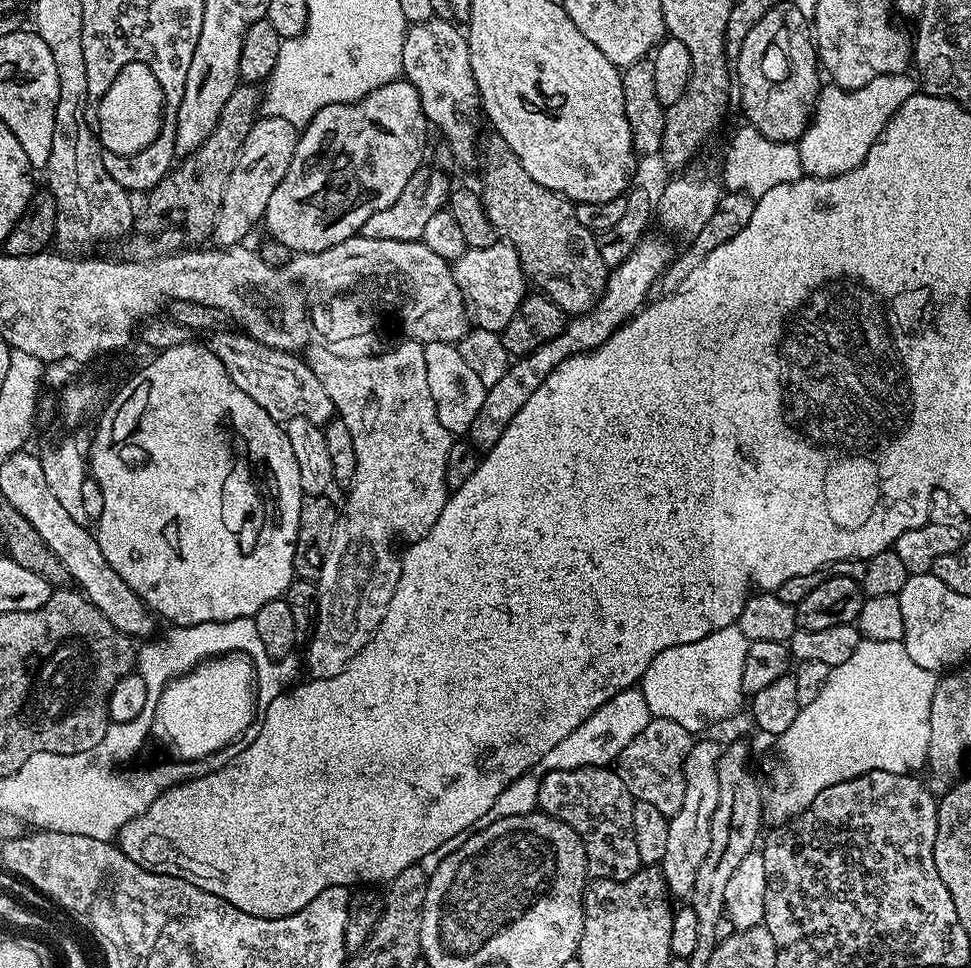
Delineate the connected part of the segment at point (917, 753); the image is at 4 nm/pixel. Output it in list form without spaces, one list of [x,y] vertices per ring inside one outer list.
[[[861,639],[858,650],[854,650],[854,654],[850,654],[850,658],[846,658],[846,662],[842,662],[842,666],[831,669],[826,678],[826,686],[822,686],[818,698],[814,698],[814,702],[810,702],[810,706],[800,709],[798,718],[794,718],[794,722],[780,736],[775,737],[776,756],[780,761],[772,768],[772,784],[776,787],[776,793],[773,794],[772,800],[770,796],[770,816],[776,819],[776,822],[787,822],[796,816],[802,810],[806,810],[806,806],[810,806],[810,802],[814,802],[814,798],[822,790],[826,790],[826,786],[834,786],[838,782],[846,782],[855,776],[861,776],[867,772],[874,770],[886,770],[890,774],[909,774],[919,773],[919,768],[925,767],[928,758],[928,743],[930,742],[930,702],[934,702],[934,690],[938,683],[937,673],[930,670],[924,670],[910,658],[904,649],[901,641],[894,642],[874,642],[873,640]]]

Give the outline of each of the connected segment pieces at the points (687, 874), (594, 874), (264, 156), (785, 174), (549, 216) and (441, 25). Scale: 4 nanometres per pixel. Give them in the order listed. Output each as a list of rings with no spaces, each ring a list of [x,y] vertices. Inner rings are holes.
[[[700,738],[686,754],[684,763],[684,781],[686,794],[682,794],[682,810],[674,814],[668,821],[670,835],[666,837],[666,854],[662,861],[664,880],[673,897],[691,897],[694,878],[698,874],[698,866],[702,866],[702,858],[706,858],[706,850],[710,850],[710,822],[714,818],[714,810],[718,810],[720,791],[718,790],[718,762],[722,751],[721,745],[712,740]]]
[[[608,766],[544,772],[538,790],[539,811],[566,822],[582,838],[589,877],[598,880],[625,880],[642,867],[634,842],[635,805],[626,782]]]
[[[264,116],[257,119],[256,124],[246,134],[246,142],[240,151],[238,162],[234,166],[234,174],[230,174],[230,182],[226,182],[226,195],[222,198],[222,210],[216,219],[214,240],[219,247],[237,247],[252,232],[255,224],[259,225],[266,214],[266,206],[270,206],[270,194],[278,190],[278,182],[286,178],[286,170],[290,170],[290,158],[294,158],[298,130],[286,118]]]
[[[743,126],[732,136],[724,152],[724,176],[722,184],[729,192],[745,192],[758,198],[774,186],[789,184],[804,176],[799,147],[795,143],[774,142],[763,136],[757,128]]]
[[[489,135],[488,145],[482,148],[482,164],[484,160],[484,177],[481,178],[478,191],[480,201],[484,204],[486,218],[490,218],[490,226],[494,226],[497,237],[512,245],[518,254],[520,265],[524,267],[525,277],[537,284],[539,291],[555,302],[569,317],[580,316],[589,312],[608,285],[609,267],[602,262],[602,254],[596,245],[596,236],[576,217],[576,204],[567,200],[554,190],[546,190],[546,186],[538,186],[526,170],[522,170],[522,162],[506,146],[501,136]]]
[[[433,18],[423,20],[409,27],[402,46],[403,79],[409,80],[418,90],[422,102],[424,119],[429,125],[440,127],[448,139],[448,148],[456,155],[460,164],[477,163],[476,115],[482,112],[480,91],[474,82],[474,70],[470,70],[468,37],[455,28],[452,20]]]

